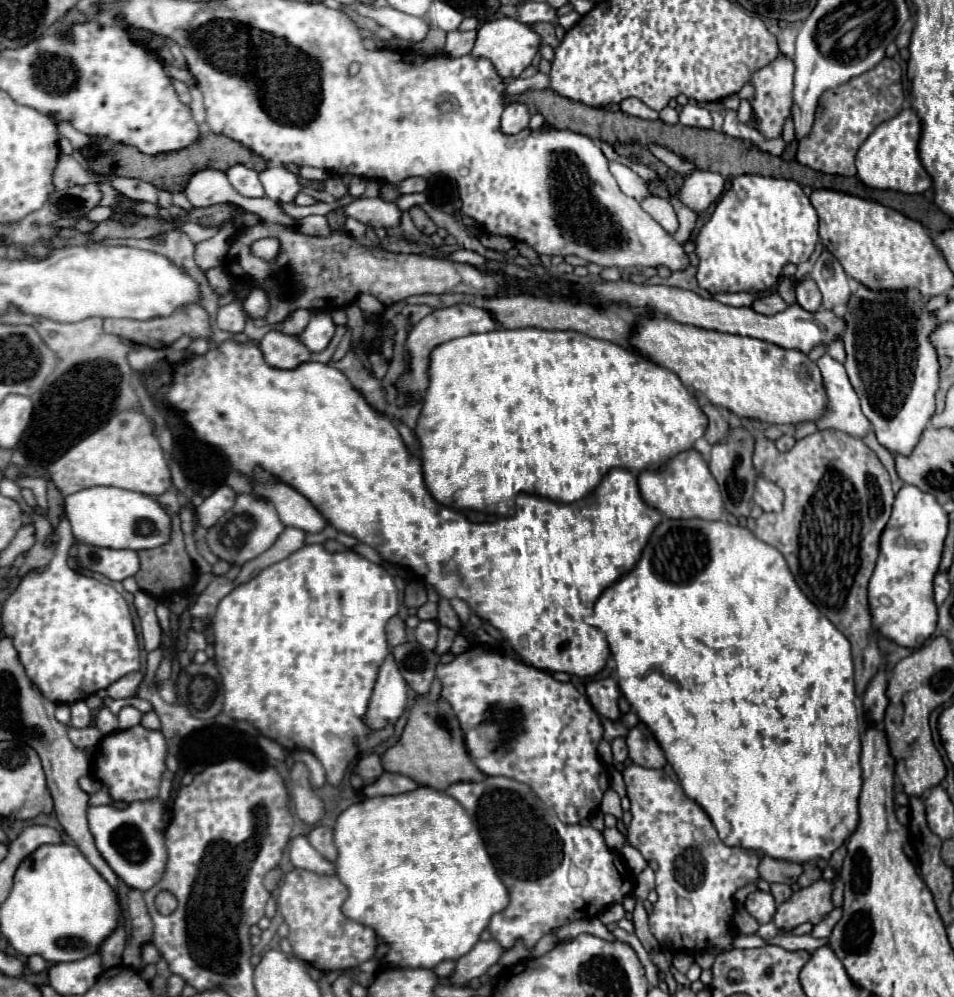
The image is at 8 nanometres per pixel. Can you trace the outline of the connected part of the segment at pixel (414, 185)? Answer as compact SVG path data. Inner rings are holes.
M407 178L407 180L403 180L401 184L399 184L399 190L403 192L403 194L413 194L413 192L425 192L425 188L427 188L427 180L425 178Z

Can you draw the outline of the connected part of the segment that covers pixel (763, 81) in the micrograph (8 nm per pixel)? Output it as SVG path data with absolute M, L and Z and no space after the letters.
M777 56L773 64L753 74L753 84L755 98L751 106L757 130L765 132L765 136L779 136L793 104L793 60Z

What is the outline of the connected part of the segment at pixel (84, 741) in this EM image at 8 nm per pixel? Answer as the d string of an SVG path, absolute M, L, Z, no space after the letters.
M87 726L83 730L69 730L69 740L81 748L81 750L87 750L87 748L95 748L103 738L103 732L99 732L95 726Z

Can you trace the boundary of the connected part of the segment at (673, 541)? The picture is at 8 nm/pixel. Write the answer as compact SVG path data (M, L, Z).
M663 518L653 530L643 554L633 570L609 586L595 602L587 624L605 632L611 654L617 664L617 684L639 720L655 734L667 762L673 766L685 794L703 806L713 818L721 840L729 846L761 850L779 860L797 860L797 864L815 862L837 850L857 828L857 800L861 792L862 721L856 706L854 664L849 640L817 610L799 590L783 554L759 540L749 528L723 520L673 520Z

